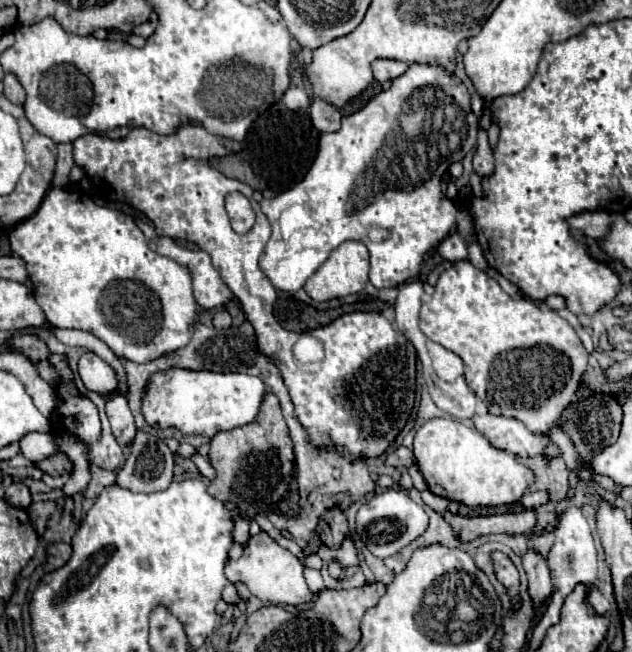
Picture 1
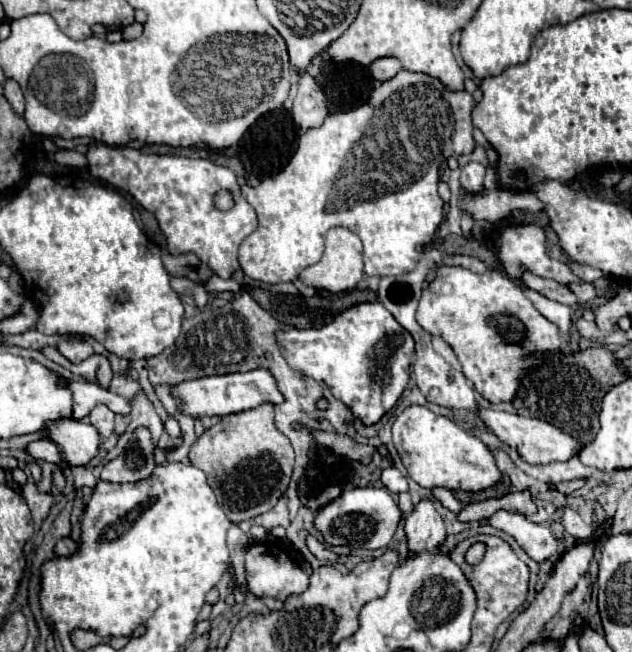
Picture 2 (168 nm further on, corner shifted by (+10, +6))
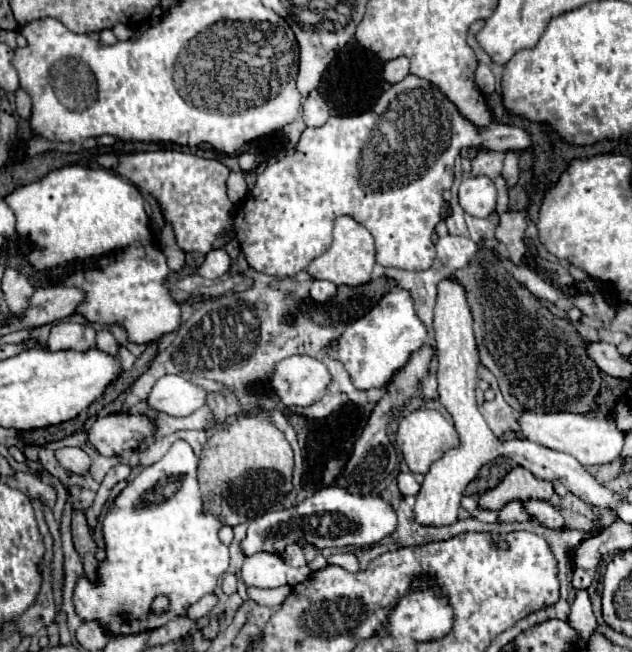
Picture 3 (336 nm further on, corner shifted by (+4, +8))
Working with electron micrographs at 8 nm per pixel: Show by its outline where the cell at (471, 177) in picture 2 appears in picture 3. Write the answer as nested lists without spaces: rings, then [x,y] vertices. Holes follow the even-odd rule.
[[[468,176],[460,184],[458,198],[460,198],[460,206],[464,208],[464,212],[478,216],[478,218],[486,218],[496,208],[494,182],[484,176],[478,176],[478,178]]]

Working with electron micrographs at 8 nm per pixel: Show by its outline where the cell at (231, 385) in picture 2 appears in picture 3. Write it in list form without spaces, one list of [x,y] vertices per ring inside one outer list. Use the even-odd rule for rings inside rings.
[[[304,354],[278,362],[270,378],[270,386],[276,390],[274,400],[286,408],[312,406],[324,396],[330,382],[326,364]]]

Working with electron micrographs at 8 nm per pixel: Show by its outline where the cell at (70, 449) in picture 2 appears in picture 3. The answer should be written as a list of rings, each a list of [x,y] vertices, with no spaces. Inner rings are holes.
[[[116,412],[116,414],[108,414],[104,418],[98,418],[88,432],[88,440],[94,444],[94,448],[102,456],[118,456],[126,450],[136,450],[146,438],[154,436],[154,430],[156,430],[156,422],[154,422],[154,418],[150,418],[146,414]]]

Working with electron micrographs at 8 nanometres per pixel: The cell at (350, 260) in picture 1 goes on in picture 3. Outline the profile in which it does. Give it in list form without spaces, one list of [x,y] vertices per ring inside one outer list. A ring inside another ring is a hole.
[[[338,216],[334,220],[334,242],[332,242],[332,246],[322,256],[314,258],[306,270],[312,278],[328,280],[328,282],[334,282],[336,286],[340,286],[340,284],[358,286],[358,284],[364,284],[366,280],[372,278],[372,268],[376,264],[374,254],[376,252],[374,252],[372,234],[362,224],[358,224],[354,218]]]

